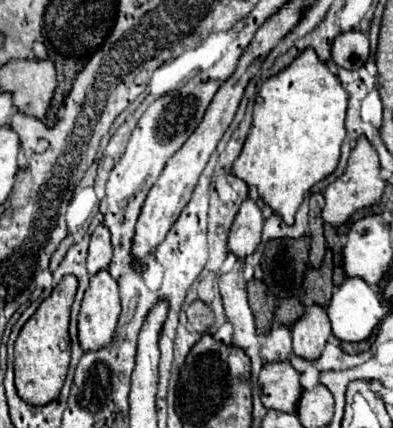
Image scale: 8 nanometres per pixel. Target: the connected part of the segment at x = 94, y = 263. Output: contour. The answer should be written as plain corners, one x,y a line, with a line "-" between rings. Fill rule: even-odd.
99,224
91,236
91,244
89,244
89,258
87,258
87,270
89,274
97,274
99,270
107,268
113,256
113,246
111,246
111,234
109,230

